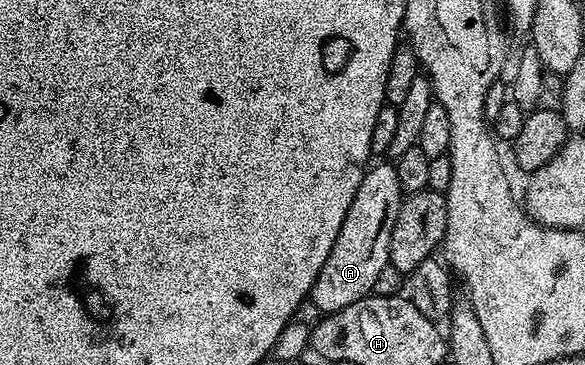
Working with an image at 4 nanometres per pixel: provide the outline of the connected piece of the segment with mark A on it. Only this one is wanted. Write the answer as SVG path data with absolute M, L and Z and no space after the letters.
M380 160L369 165L362 176L362 184L358 184L358 192L354 192L354 200L350 203L350 212L346 212L346 220L342 220L342 228L338 232L338 240L334 240L334 248L330 248L330 256L326 256L326 264L322 264L322 272L318 272L318 280L314 280L310 295L311 305L320 309L321 315L333 314L349 304L369 297L374 288L374 280L378 280L382 268L386 268L390 256L390 232L394 232L394 220L398 220L398 208L402 201L402 191L398 184L398 172L395 165L388 160Z

